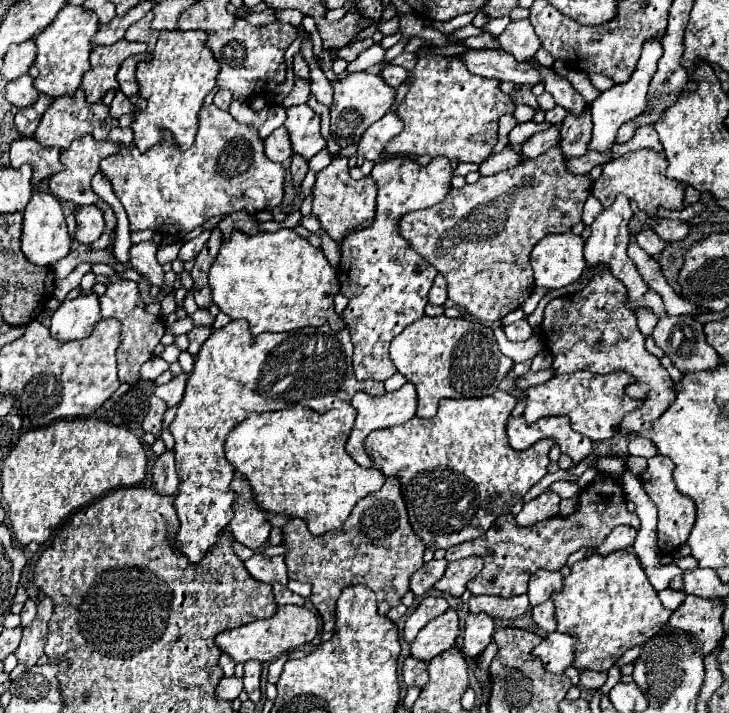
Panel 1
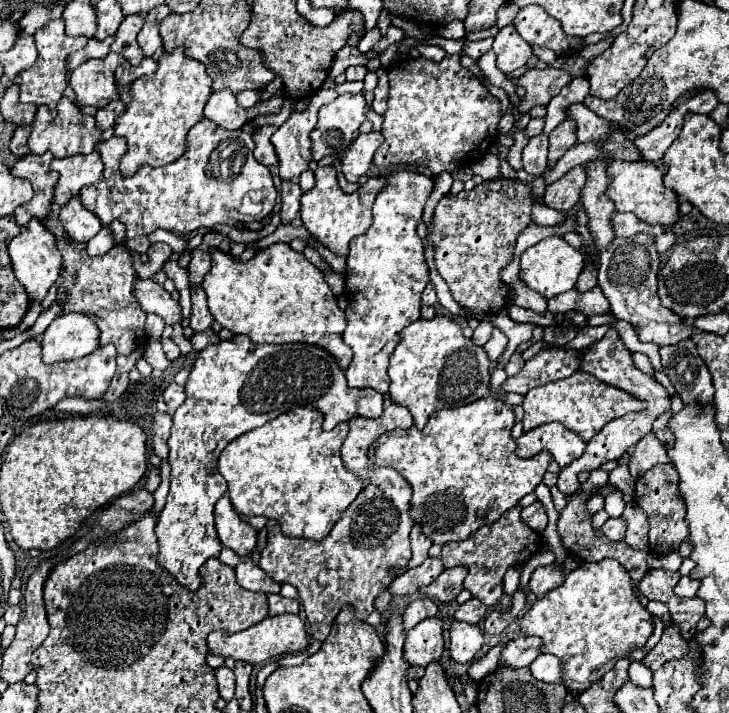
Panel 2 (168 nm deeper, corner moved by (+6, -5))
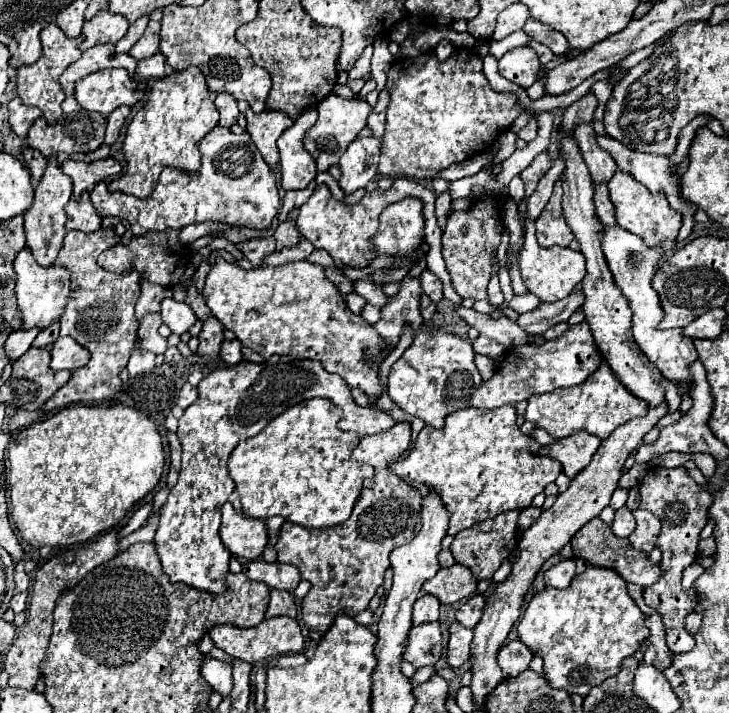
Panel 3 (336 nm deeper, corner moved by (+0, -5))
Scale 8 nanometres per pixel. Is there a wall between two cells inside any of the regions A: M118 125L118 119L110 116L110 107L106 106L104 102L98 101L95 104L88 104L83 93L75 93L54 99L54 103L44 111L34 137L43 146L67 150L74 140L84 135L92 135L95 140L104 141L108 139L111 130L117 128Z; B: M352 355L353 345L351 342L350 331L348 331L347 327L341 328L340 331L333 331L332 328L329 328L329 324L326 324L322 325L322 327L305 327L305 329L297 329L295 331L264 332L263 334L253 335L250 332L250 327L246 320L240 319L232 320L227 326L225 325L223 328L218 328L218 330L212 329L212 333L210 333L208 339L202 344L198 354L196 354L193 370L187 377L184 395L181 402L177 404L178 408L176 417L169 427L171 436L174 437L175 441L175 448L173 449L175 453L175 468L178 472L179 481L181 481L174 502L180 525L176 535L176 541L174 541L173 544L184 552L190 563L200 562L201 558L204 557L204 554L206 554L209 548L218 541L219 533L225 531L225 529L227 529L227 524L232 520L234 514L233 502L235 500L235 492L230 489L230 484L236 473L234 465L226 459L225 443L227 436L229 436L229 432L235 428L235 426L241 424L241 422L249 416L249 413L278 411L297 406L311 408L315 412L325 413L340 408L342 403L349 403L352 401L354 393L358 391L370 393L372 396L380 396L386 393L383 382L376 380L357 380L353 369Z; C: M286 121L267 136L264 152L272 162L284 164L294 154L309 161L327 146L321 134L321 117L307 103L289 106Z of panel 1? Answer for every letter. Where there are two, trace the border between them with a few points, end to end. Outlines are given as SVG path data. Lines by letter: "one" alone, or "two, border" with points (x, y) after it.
A: one
B: one
C: two, border (284, 125), (289, 135), (291, 150), (294, 153)

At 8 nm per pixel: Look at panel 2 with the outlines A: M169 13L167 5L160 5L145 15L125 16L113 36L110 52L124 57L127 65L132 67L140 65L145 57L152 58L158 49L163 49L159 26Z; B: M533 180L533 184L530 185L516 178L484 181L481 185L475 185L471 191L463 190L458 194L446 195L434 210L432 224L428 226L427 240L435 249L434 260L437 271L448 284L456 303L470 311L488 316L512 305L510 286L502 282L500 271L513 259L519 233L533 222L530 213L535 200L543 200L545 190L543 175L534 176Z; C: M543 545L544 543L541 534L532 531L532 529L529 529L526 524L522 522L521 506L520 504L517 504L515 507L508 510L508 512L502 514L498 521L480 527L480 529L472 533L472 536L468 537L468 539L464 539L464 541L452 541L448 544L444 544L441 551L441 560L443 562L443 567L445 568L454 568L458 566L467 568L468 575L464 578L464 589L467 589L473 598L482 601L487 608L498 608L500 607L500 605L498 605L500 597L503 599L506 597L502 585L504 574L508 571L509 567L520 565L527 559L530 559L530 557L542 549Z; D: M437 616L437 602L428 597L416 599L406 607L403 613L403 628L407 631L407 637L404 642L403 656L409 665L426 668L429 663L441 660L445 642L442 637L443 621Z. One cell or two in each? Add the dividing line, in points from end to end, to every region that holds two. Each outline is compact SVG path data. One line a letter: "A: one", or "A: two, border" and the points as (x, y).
A: two, border (144, 15), (144, 22), (137, 33), (136, 40), (137, 45), (145, 56)
B: one
C: one
D: two, border (436, 617), (430, 616), (420, 620), (407, 632)

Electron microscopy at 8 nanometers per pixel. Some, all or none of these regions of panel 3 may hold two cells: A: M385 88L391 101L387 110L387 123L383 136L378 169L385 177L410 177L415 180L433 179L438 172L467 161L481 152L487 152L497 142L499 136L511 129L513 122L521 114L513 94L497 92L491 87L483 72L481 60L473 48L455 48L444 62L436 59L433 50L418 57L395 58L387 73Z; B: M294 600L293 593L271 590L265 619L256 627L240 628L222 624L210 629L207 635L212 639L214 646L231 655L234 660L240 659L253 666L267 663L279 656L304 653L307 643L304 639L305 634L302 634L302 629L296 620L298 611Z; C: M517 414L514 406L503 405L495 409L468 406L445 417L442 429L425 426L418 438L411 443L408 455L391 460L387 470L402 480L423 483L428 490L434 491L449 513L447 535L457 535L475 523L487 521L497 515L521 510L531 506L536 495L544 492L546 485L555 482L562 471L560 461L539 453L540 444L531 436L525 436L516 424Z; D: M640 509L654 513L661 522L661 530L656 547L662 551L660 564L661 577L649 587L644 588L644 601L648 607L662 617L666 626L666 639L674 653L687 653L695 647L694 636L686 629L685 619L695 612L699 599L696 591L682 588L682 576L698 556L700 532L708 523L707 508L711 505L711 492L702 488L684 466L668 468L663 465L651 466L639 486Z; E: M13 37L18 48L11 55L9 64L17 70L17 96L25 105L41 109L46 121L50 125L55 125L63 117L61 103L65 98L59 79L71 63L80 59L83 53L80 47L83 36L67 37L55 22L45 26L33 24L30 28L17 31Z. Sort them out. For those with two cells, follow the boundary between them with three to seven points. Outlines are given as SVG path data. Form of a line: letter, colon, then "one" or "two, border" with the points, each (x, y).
A: one
B: two, border (265, 618), (278, 615), (295, 618)
C: one
D: one
E: two, border (43, 26), (39, 33), (41, 54), (34, 62), (16, 69)

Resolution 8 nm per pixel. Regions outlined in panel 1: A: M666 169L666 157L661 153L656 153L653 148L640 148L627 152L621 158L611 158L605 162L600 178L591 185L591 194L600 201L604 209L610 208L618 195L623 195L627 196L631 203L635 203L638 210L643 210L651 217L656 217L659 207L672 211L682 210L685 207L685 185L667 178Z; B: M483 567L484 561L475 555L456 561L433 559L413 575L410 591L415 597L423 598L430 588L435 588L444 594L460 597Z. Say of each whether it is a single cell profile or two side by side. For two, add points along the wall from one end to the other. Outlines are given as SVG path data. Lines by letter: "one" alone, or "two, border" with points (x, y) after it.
A: one
B: two, border (449, 561), (446, 564), (442, 577), (433, 587)

